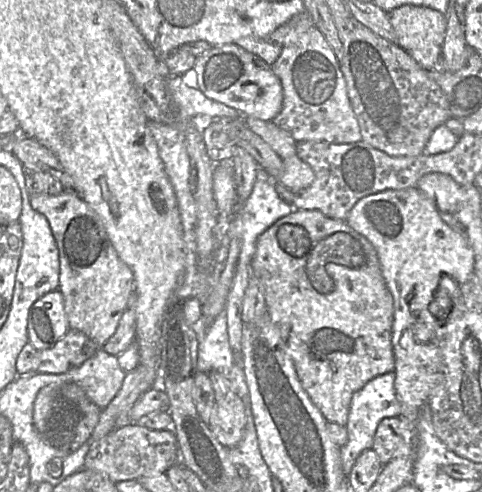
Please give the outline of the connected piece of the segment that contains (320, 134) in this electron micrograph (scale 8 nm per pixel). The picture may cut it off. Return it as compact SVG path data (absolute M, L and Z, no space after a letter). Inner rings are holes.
M315 26L300 35L295 43L283 46L272 68L283 88L282 109L272 120L275 125L287 131L296 142L351 144L361 141L360 127L338 60Z

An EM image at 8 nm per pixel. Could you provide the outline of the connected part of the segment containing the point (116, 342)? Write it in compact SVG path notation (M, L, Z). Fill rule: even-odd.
M132 292L128 298L128 303L116 331L106 341L102 348L110 355L119 356L135 343L135 334L136 296L135 293Z

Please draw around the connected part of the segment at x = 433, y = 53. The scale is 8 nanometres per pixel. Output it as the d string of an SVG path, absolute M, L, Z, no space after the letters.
M404 5L387 13L395 32L396 44L424 69L438 67L447 27L446 15L428 7L415 5Z

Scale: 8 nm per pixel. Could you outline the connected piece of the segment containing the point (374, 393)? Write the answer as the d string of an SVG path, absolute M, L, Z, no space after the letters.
M394 371L388 372L373 378L353 394L346 424L348 439L340 447L341 466L346 476L351 472L358 456L363 451L372 449L374 435L379 422L384 418L400 416L401 404L396 395L394 382Z

